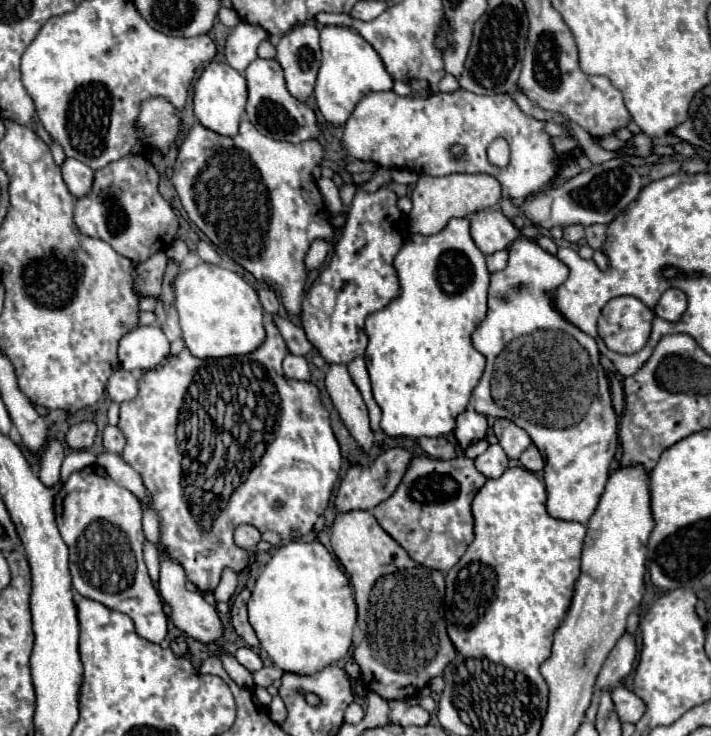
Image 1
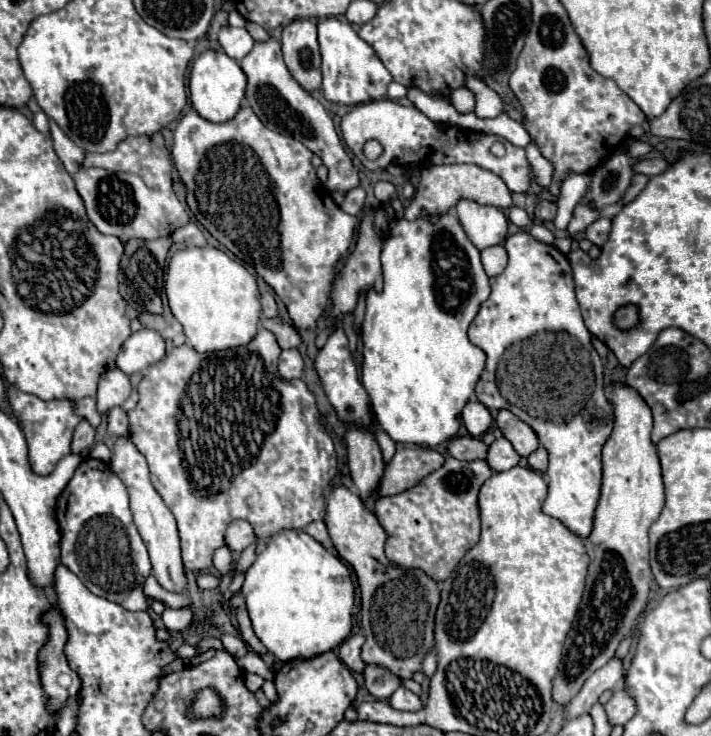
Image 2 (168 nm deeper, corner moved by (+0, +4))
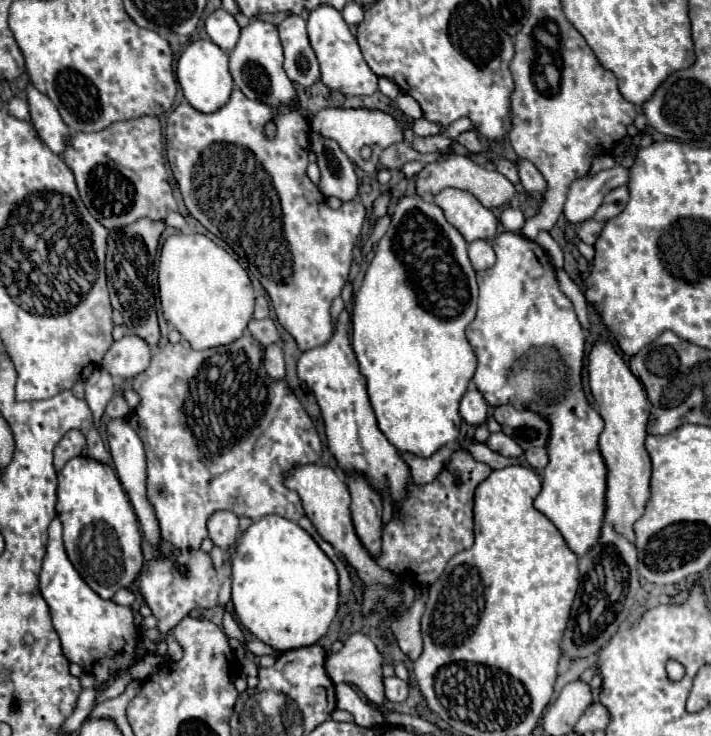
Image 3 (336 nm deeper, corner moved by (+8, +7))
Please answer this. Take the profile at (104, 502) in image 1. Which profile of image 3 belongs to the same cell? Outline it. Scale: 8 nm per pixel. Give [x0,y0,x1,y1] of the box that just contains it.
[57,456,145,598]

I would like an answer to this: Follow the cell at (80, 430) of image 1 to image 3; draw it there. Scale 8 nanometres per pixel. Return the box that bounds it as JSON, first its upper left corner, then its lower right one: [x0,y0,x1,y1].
[55,430,85,470]

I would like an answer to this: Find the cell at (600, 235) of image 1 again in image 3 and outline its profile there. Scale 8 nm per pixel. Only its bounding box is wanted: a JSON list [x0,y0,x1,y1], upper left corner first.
[577,218,603,244]

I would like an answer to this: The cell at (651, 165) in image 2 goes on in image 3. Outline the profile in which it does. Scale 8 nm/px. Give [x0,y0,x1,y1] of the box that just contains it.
[563,164,629,224]

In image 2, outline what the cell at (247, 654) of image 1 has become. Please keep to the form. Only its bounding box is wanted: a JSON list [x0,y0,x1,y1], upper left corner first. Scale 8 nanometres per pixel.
[221,633,247,657]

